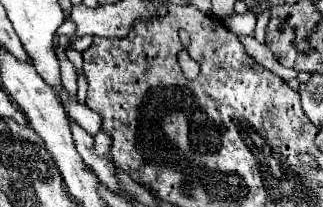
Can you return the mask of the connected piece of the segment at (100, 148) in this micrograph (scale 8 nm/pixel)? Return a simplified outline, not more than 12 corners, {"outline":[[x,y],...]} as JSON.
{"outline":[[106,132],[94,136],[94,152],[106,156],[110,152],[110,136]]}

